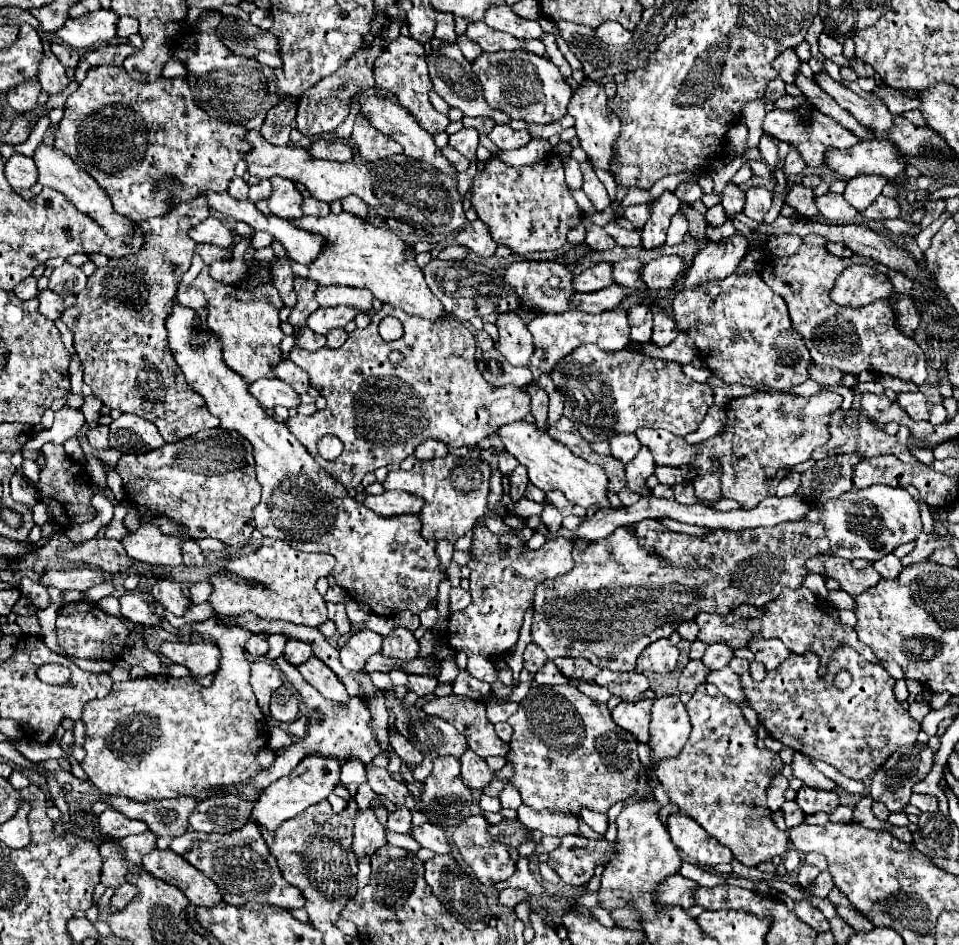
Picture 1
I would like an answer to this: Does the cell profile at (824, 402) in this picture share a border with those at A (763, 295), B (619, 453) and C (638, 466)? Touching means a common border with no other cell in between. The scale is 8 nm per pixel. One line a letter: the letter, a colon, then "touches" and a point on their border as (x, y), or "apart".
A: touches (775, 390)
B: touches (638, 439)
C: touches (651, 453)

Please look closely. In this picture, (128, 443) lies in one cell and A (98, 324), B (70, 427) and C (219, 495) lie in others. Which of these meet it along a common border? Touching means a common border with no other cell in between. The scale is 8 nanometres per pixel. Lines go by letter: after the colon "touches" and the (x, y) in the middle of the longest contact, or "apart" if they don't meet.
A: touches (148, 420)
B: apart
C: touches (145, 452)

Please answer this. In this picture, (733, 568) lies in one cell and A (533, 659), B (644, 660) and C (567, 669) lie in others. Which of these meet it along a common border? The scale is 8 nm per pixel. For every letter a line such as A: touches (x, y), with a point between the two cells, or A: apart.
A: touches (541, 648)
B: touches (645, 648)
C: touches (579, 657)

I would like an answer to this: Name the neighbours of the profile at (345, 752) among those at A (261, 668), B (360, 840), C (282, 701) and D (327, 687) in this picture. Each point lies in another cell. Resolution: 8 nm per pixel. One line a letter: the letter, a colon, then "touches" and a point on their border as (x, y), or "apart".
A: touches (280, 671)
B: apart
C: touches (294, 692)
D: touches (318, 690)

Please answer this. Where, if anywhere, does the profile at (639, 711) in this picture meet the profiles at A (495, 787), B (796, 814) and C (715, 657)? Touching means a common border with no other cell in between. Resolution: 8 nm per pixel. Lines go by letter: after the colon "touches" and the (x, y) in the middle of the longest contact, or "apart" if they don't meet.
A: touches (623, 728)
B: apart
C: apart

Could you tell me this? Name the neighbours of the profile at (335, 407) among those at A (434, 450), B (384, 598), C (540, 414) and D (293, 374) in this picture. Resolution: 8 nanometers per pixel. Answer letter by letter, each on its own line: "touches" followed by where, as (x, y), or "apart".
A: touches (428, 439)
B: touches (313, 458)
C: touches (530, 401)
D: touches (300, 368)

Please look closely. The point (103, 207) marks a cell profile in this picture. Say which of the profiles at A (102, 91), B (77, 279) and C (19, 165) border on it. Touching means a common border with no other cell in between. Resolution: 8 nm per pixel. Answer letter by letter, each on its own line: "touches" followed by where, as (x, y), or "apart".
A: touches (96, 182)
B: apart
C: touches (36, 168)

